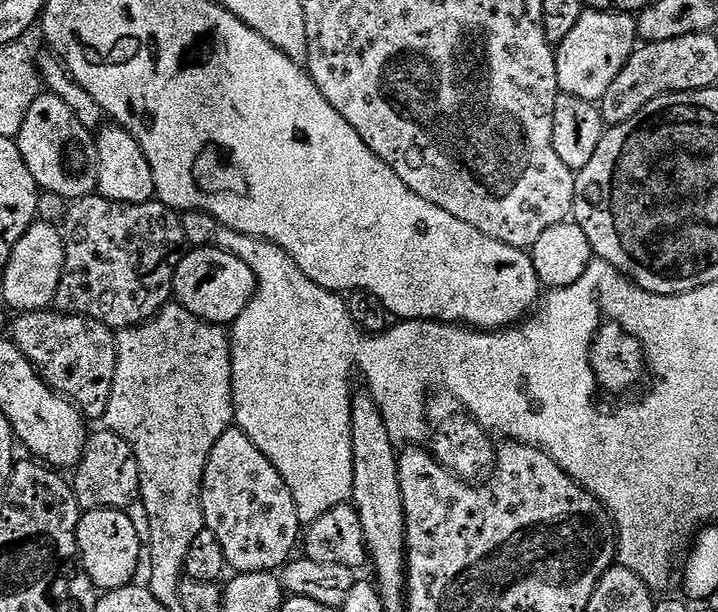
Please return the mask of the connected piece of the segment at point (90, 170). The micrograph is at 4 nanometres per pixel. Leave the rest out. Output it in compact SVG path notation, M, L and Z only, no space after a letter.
M41 94L25 116L18 135L20 152L41 189L68 202L93 195L100 186L100 145L94 132L82 124L60 95Z

